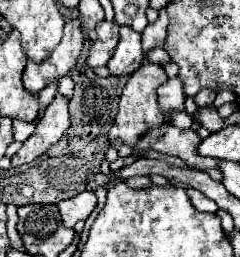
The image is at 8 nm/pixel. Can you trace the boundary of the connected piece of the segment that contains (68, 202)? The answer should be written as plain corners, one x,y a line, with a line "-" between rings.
84,191
78,193
72,199
64,199
58,203
60,215
62,215
62,223
66,227
74,227
78,221
88,219
88,215
92,213
92,209
96,207
96,195
92,191

